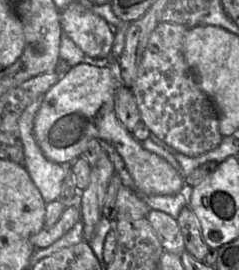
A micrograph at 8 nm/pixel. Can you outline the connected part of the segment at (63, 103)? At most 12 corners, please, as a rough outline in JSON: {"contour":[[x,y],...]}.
{"contour":[[72,67],[45,93],[34,135],[70,166],[89,140],[122,157],[138,194],[179,193],[182,175],[118,120],[109,67]]}

